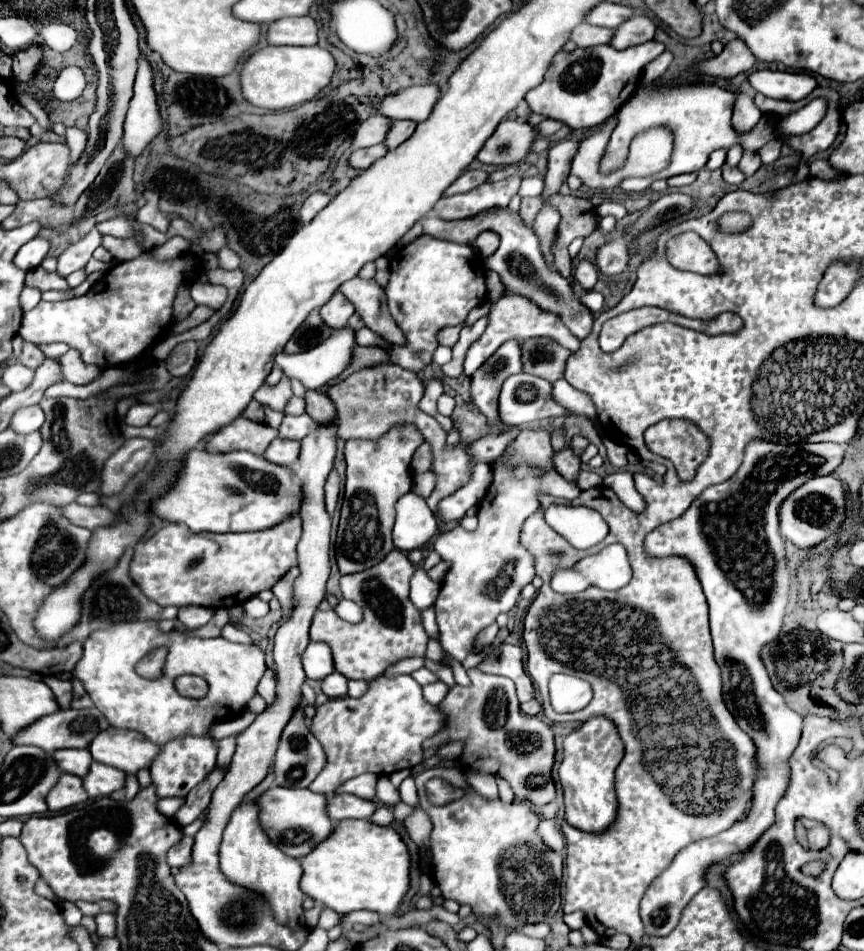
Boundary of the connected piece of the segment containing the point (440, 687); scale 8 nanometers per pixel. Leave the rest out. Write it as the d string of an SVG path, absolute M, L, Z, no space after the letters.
M434 682L434 684L428 684L424 688L424 698L430 702L430 704L440 704L442 698L448 694L448 686L444 682Z

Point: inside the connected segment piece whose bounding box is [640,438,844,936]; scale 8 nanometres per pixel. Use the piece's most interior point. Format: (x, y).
(730, 535)

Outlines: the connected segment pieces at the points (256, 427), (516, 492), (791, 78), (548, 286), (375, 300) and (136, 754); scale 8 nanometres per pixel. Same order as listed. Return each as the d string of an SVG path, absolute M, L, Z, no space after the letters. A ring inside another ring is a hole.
M238 416L234 422L218 430L218 444L208 444L206 450L210 452L250 450L252 454L260 456L276 436L278 430L270 428L268 424Z
M502 454L490 462L490 466L494 478L476 514L478 528L468 532L462 526L456 526L450 532L438 534L434 542L434 550L440 554L440 558L450 562L450 570L442 580L440 594L434 604L440 642L444 650L460 662L474 646L478 634L488 628L498 614L508 612L516 604L520 590L534 578L534 558L518 538L520 522L524 522L538 508L538 498L542 494L564 500L574 500L580 494L578 486L568 484L554 470L542 472L540 478L534 478L534 474L530 474L530 478L514 478L514 474L502 466Z
M756 70L748 76L756 92L776 100L802 100L818 82L804 72L780 72L780 70Z
M506 208L506 210L486 210L482 214L476 214L476 216L464 218L464 220L446 222L436 216L428 216L428 218L422 218L420 222L422 222L424 234L430 234L430 236L442 238L442 240L450 240L456 244L470 244L470 246L482 232L486 232L486 230L496 232L502 242L500 242L500 248L490 258L486 258L486 268L498 272L500 282L504 284L504 294L526 294L526 298L530 298L530 302L538 302L538 306L542 306L542 310L560 314L566 328L572 330L572 334L578 340L582 340L590 334L592 324L594 324L592 312L578 300L570 282L562 274L558 274L558 270L554 266L550 266L546 262L546 258L542 258L542 252L538 246L538 236L522 224L518 214L514 214Z
M356 276L348 282L344 282L340 286L340 292L354 304L354 308L362 316L364 324L374 334L378 334L380 338L384 338L386 342L390 342L394 346L402 346L406 342L402 330L398 328L398 324L394 322L394 318L388 312L386 300L384 300L384 312L382 312L382 288L378 286L378 282L374 278L362 280Z
M114 726L98 734L98 738L90 742L88 750L96 762L114 766L130 774L136 774L140 768L148 768L158 754L158 746L142 734Z

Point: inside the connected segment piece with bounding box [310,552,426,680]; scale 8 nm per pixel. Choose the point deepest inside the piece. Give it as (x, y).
(361, 650)

